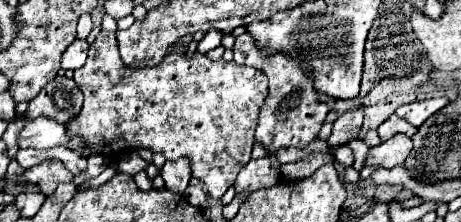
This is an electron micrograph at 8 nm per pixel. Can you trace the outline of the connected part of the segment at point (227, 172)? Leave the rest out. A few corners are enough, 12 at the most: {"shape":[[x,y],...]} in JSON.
{"shape":[[101,30],[67,124],[89,154],[189,158],[221,198],[267,76],[185,46],[127,68]]}

